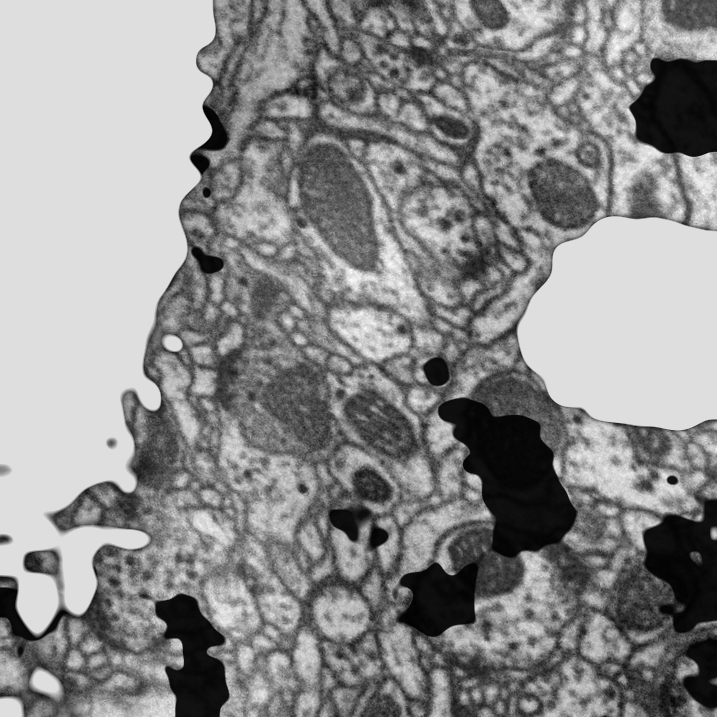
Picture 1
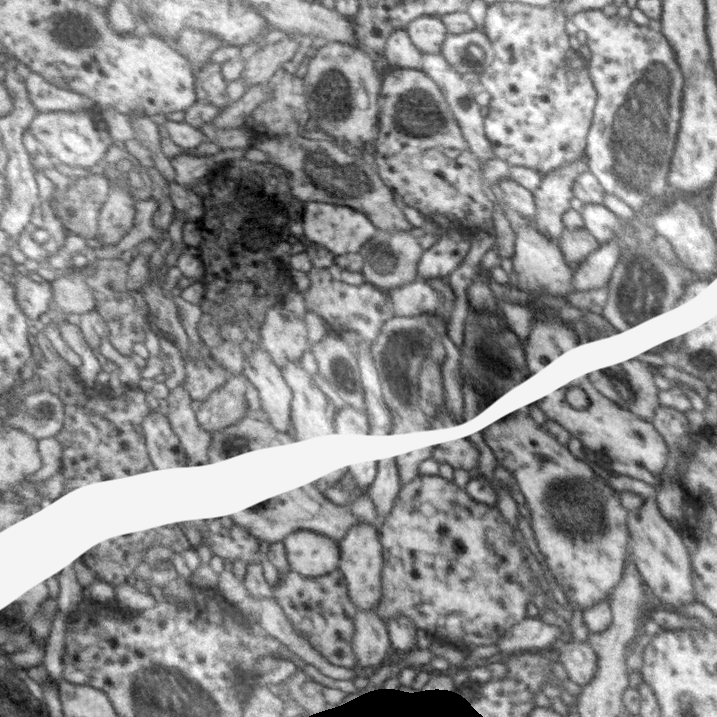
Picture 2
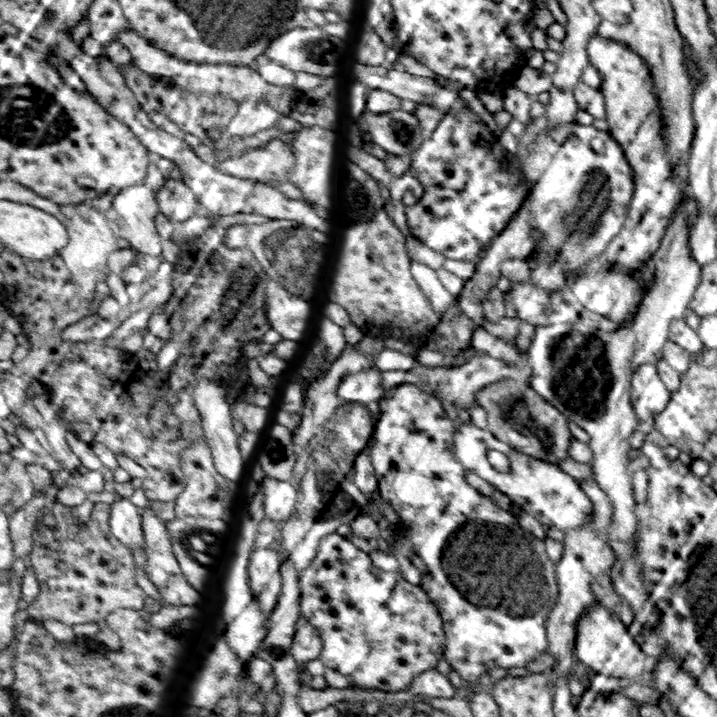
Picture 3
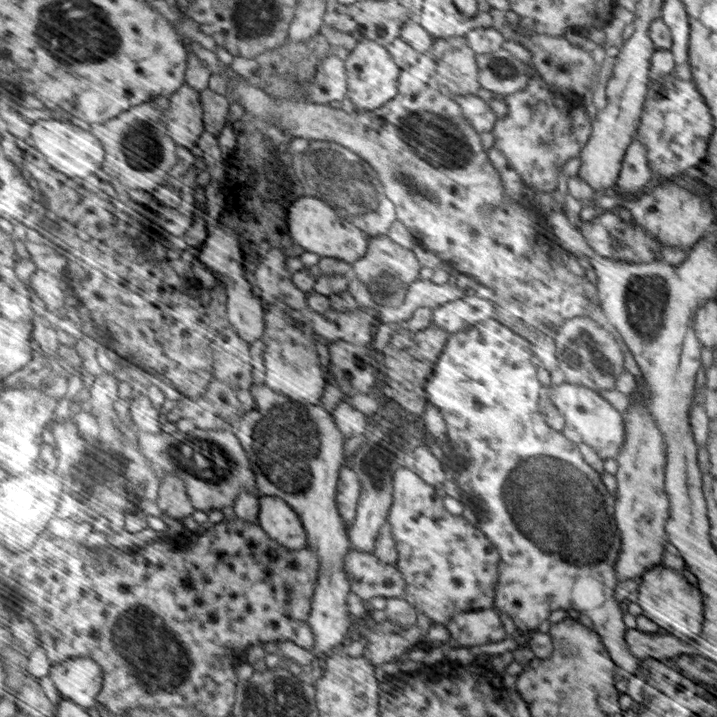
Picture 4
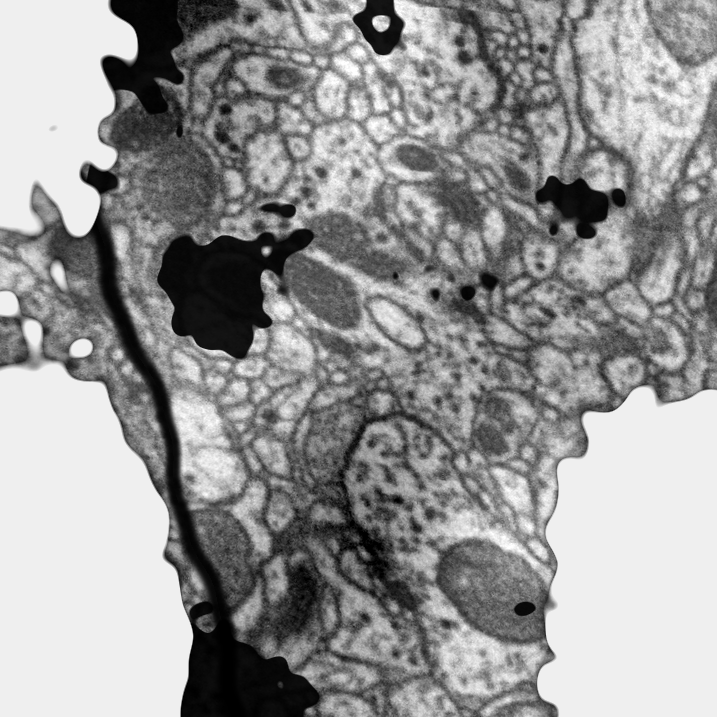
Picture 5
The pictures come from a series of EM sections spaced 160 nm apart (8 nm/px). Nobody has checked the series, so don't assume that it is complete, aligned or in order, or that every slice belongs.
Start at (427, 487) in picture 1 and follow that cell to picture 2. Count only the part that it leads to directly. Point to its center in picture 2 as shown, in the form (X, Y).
(357, 312)

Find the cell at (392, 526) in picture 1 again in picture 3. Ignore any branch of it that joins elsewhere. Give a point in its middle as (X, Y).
(281, 498)

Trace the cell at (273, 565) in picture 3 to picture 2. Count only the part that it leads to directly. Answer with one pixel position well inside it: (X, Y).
(362, 551)

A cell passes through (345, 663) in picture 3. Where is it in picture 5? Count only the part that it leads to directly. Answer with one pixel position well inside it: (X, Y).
(369, 633)

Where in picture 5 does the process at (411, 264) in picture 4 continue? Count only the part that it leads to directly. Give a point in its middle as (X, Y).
(292, 351)

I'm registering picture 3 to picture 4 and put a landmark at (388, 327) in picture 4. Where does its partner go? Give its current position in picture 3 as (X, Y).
(310, 391)

